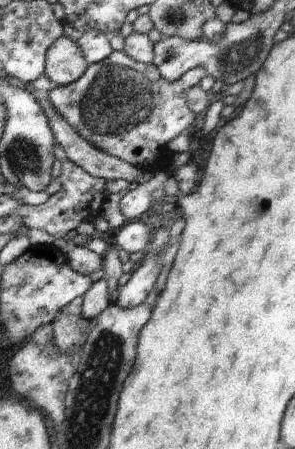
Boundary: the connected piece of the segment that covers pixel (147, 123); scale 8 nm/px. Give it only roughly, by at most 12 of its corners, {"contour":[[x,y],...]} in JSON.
{"contour":[[123,50],[50,90],[88,143],[172,173],[196,121],[178,81]]}

